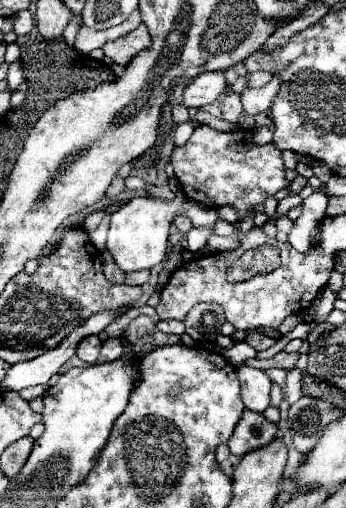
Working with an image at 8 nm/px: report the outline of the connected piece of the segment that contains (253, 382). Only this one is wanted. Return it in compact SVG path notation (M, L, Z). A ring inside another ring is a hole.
M247 365L237 367L237 377L241 381L241 399L247 409L263 413L269 407L271 379L265 371Z

